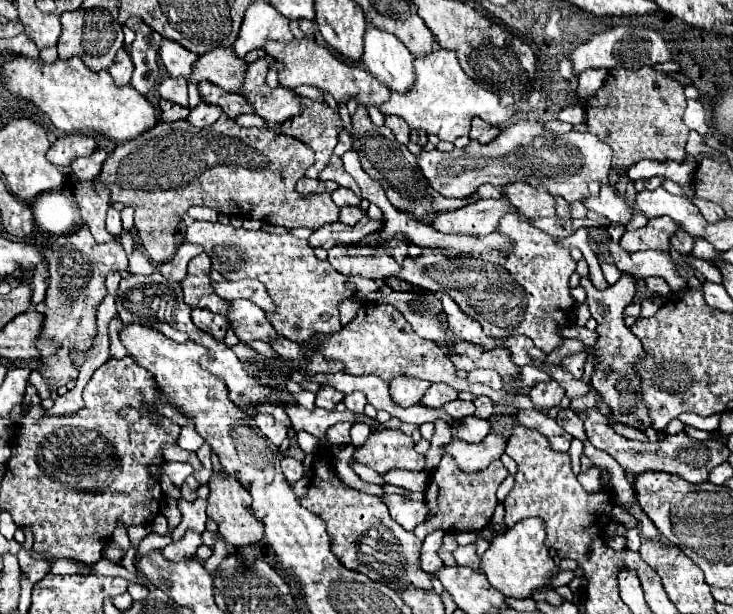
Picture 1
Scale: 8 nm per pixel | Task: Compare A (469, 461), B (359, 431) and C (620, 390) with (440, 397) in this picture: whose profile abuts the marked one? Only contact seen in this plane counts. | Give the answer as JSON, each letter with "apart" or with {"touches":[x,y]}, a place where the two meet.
{"A":"apart","B":"apart","C":"apart"}

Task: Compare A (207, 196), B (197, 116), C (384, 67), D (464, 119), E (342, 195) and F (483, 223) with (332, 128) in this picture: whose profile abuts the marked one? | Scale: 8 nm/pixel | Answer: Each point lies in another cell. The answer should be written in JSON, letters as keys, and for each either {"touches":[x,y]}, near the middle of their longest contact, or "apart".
{"A":{"touches":[303,143]},"B":"apart","C":"apart","D":"apart","E":"apart","F":"apart"}

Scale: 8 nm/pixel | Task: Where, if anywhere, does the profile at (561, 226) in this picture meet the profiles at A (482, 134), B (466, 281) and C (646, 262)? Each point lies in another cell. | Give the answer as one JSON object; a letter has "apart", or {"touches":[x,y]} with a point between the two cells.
{"A":"apart","B":{"touches":[542,231]},"C":"apart"}

